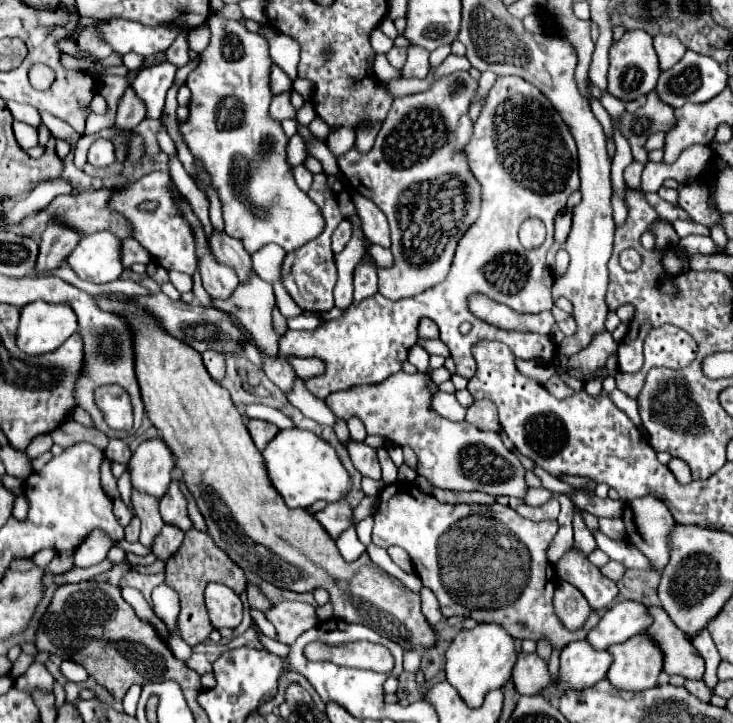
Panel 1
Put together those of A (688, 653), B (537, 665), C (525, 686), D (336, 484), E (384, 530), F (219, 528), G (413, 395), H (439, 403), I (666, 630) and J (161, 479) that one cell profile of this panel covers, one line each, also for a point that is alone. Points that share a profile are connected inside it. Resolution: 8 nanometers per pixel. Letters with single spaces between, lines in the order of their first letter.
A I
B C
D
E
F
G
H
J

